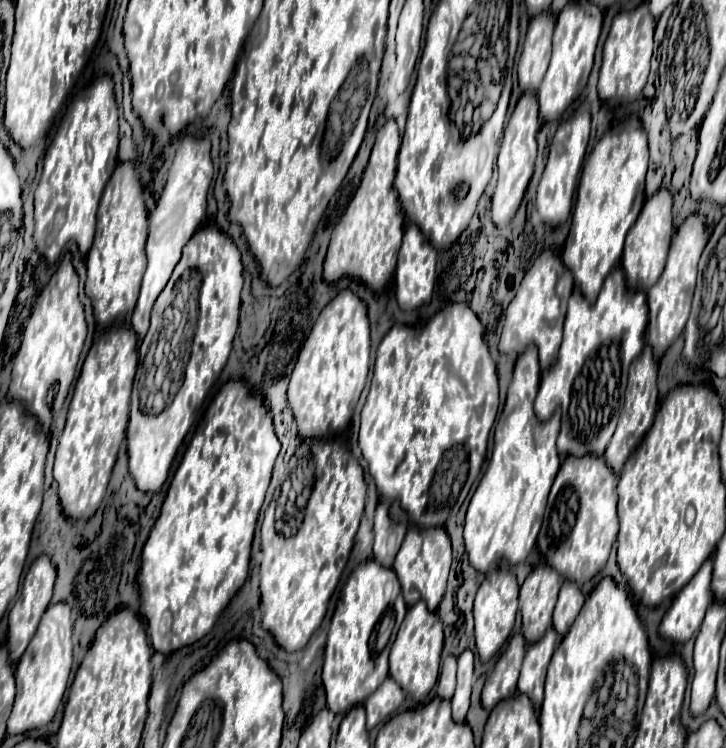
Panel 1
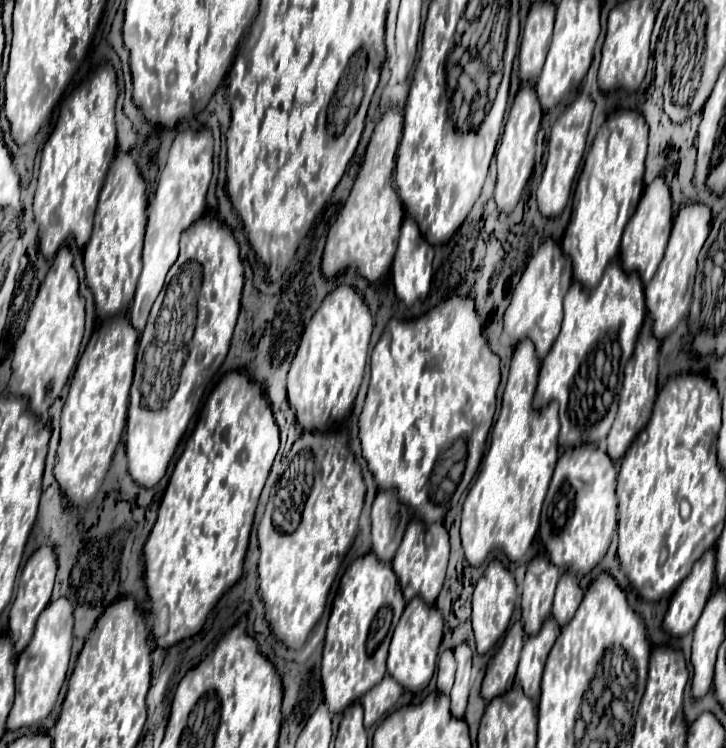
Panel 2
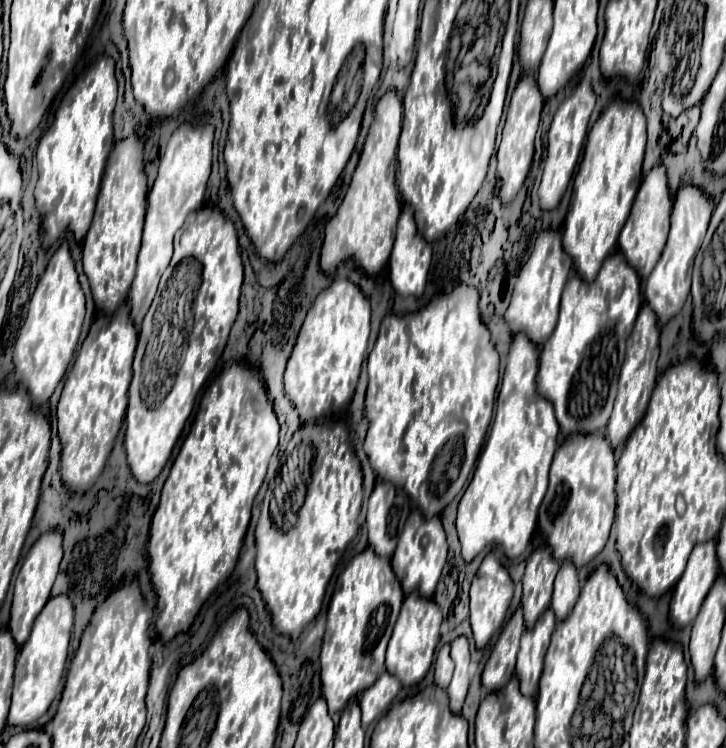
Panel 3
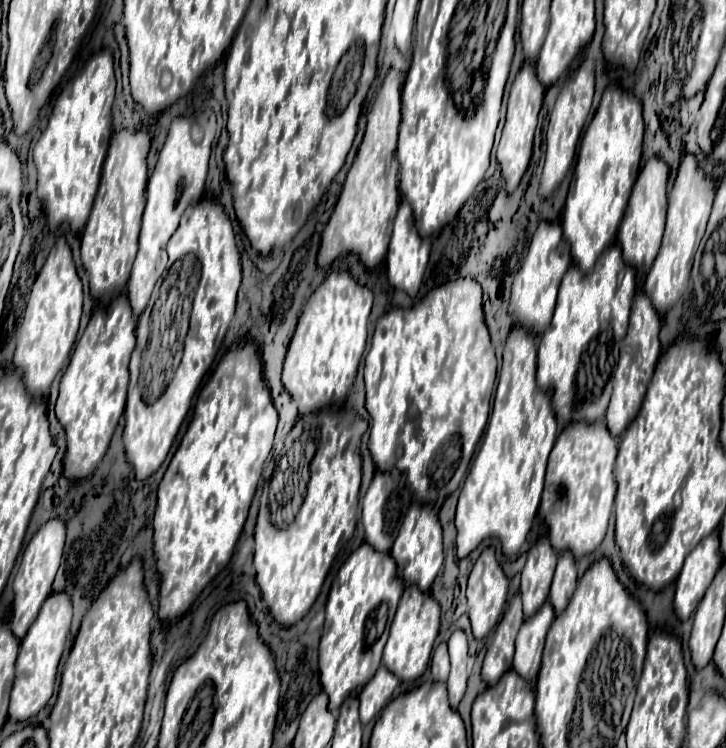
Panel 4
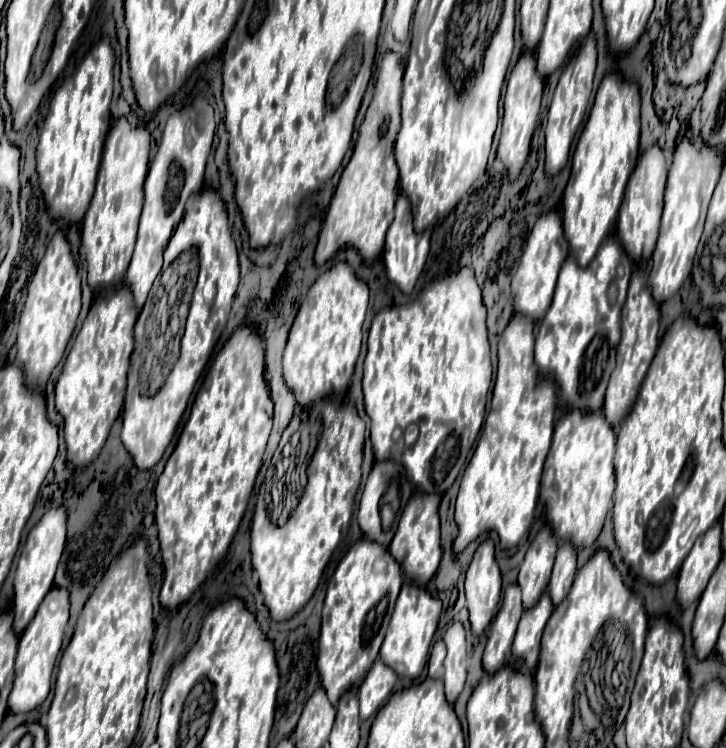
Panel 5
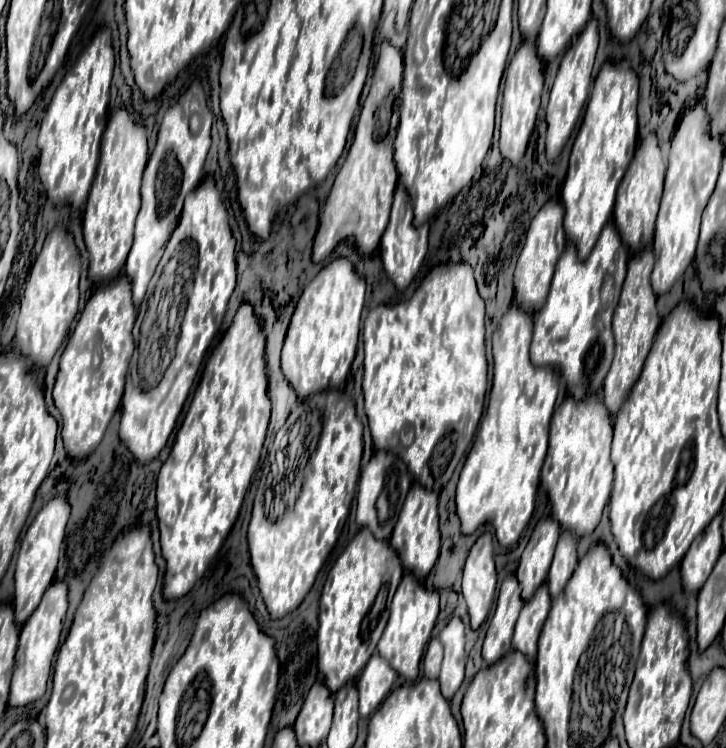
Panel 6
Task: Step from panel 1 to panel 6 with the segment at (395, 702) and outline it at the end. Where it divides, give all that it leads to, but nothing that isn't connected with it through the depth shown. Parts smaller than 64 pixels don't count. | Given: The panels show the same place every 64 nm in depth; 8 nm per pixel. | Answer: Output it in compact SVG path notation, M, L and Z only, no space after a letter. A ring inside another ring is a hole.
M374 652L364 666L360 678L358 678L358 692L360 692L360 714L370 716L382 700L388 696L392 682L396 678L396 672Z

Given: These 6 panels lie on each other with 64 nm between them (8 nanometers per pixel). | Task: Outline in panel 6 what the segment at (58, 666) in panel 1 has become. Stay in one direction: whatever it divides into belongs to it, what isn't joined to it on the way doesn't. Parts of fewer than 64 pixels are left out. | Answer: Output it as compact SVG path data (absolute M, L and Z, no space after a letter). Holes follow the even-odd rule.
M56 580L50 584L46 590L46 596L42 596L42 604L32 612L32 616L26 620L26 624L20 630L20 642L18 642L18 652L16 652L16 666L10 686L10 706L26 706L38 698L44 696L46 692L46 682L50 676L50 666L52 666L52 656L58 650L60 642L60 632L62 632L62 622L66 616L68 600L66 600L66 584Z

